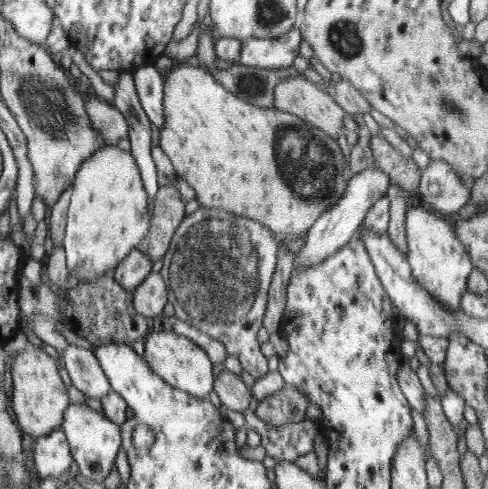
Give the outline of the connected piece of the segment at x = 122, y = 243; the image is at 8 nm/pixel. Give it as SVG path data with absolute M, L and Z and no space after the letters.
M104 144L83 160L72 184L62 248L66 266L86 284L114 269L144 240L151 228L142 172L132 153Z

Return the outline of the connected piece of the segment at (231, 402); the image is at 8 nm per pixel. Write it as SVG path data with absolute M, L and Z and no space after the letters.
M225 369L222 370L216 378L215 388L221 404L227 408L241 413L248 408L251 392L242 382L240 375Z

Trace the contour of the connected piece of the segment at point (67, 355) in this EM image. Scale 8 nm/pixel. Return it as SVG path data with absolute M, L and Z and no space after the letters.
M69 344L64 349L63 358L72 385L84 396L102 398L113 390L93 351Z

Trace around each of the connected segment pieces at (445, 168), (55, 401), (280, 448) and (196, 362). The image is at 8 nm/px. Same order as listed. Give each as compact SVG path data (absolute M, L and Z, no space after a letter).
M430 159L426 168L421 170L419 190L416 197L422 204L431 204L433 208L442 213L453 216L459 212L464 204L467 204L470 195L471 190L462 184L460 176L446 161Z
M26 348L18 352L12 364L12 410L16 416L16 423L19 425L23 435L28 440L33 440L42 435L48 435L54 429L61 428L62 414L68 404L66 388L60 380L56 362L48 356L42 348Z
M255 412L244 414L246 427L254 429L261 436L261 446L266 450L266 457L272 457L278 461L295 462L300 456L309 454L313 450L314 437L320 431L318 424L306 419L302 422L282 424L280 426L268 426L262 422Z
M158 327L146 336L144 342L143 358L164 381L171 383L173 387L187 391L188 394L196 395L199 399L203 399L212 392L214 374L212 374L210 356L206 356L206 351L198 343L190 341L183 335L177 335L173 331L166 332Z

